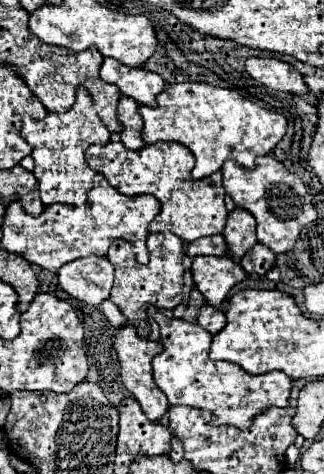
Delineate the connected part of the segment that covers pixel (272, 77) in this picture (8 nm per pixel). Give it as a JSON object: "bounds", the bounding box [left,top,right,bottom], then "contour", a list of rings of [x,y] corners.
{"bounds":[244,57,308,95],"contour":[[[248,57],[244,67],[256,81],[264,83],[270,89],[298,95],[308,93],[300,71],[294,69],[290,63],[284,63],[274,57]]]}

